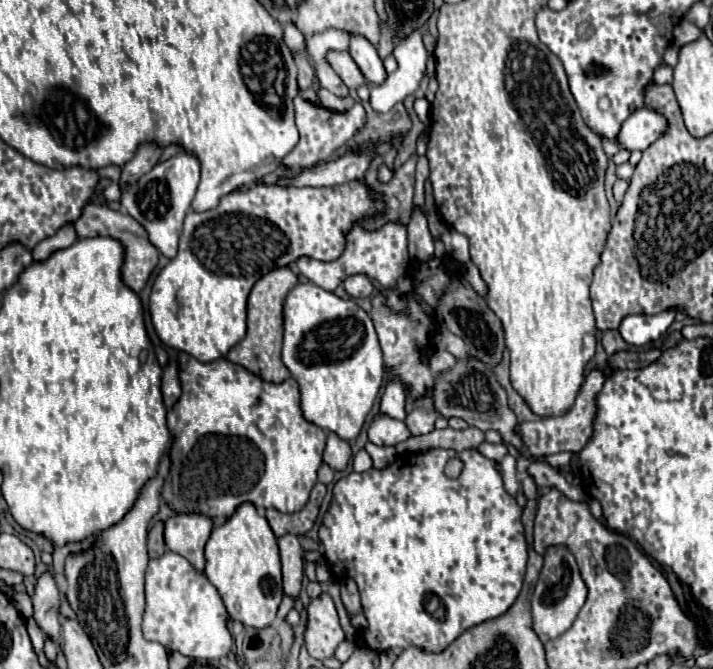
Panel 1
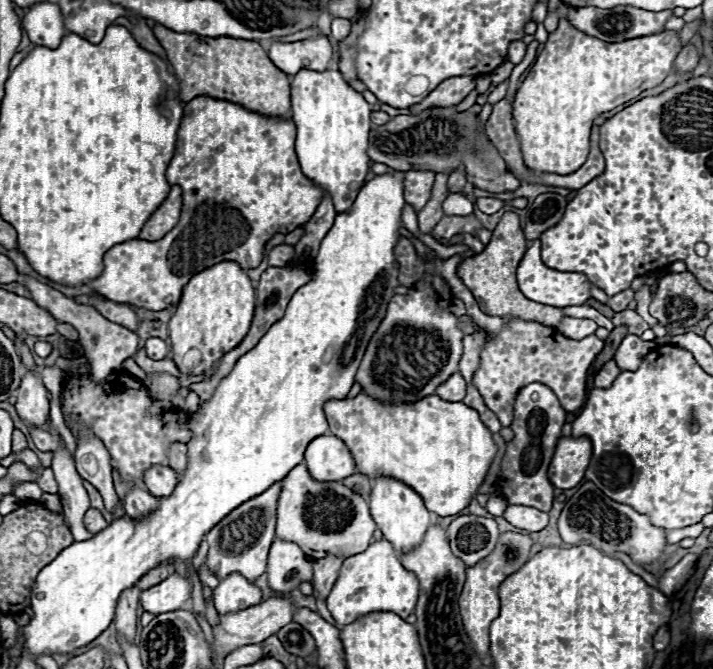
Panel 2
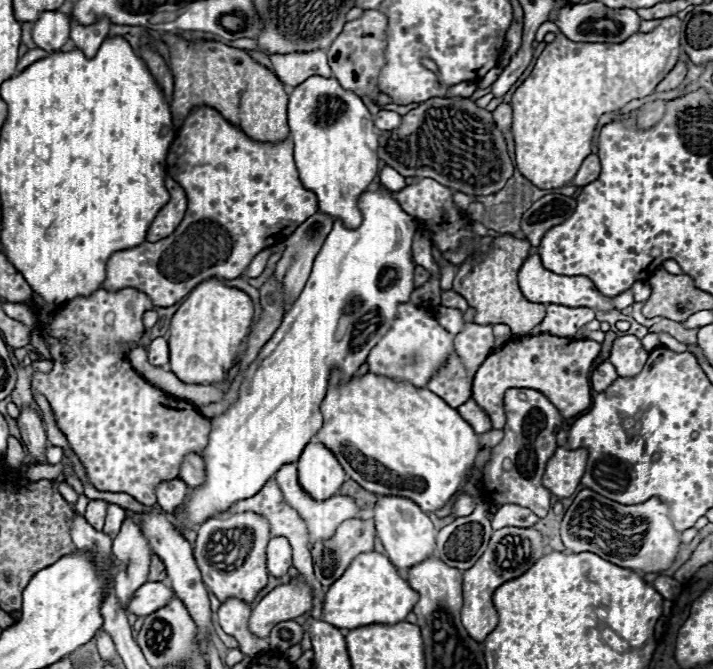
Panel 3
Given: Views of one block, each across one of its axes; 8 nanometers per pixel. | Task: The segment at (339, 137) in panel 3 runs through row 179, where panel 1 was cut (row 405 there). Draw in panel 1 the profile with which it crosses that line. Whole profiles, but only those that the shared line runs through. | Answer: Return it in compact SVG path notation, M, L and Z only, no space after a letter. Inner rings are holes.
M312 282L296 284L284 300L282 362L300 386L300 408L304 418L326 432L338 434L342 440L354 440L360 434L366 416L374 408L384 384L382 350L370 316L354 300L342 300L334 292L326 292Z

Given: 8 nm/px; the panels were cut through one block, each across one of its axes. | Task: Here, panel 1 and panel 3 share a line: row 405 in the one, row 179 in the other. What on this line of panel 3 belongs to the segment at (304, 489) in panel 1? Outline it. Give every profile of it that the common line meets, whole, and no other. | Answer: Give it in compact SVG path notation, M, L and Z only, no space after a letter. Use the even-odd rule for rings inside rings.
M202 106L188 114L168 152L168 174L186 190L188 210L184 220L168 238L160 242L144 242L128 250L114 252L106 268L108 278L102 284L102 288L112 292L132 286L148 294L152 304L160 308L176 304L202 280L234 280L242 276L258 252L282 242L296 226L318 212L318 200L314 192L306 190L298 178L292 158L292 140L288 138L278 144L254 142L228 120L224 120L214 108Z

